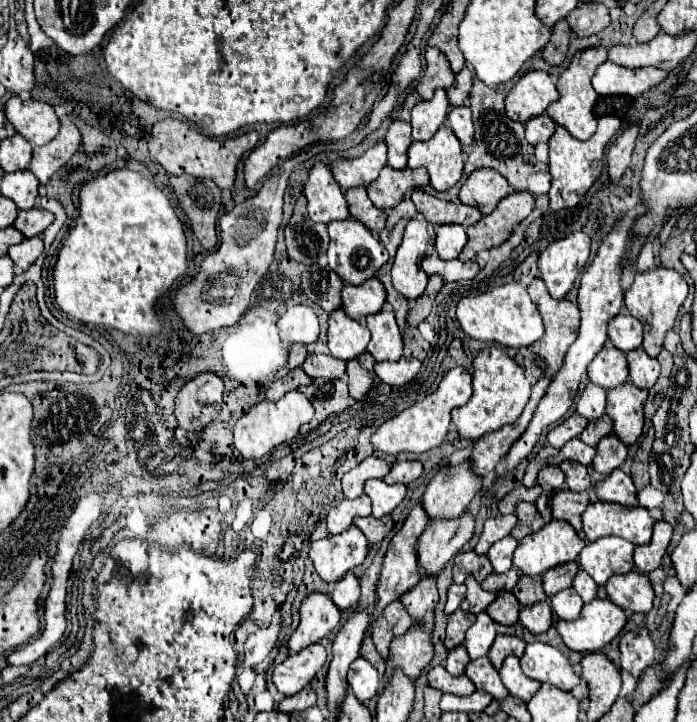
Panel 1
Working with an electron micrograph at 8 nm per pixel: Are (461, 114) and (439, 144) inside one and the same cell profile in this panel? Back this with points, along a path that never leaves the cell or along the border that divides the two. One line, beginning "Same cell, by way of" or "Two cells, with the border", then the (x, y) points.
Two cells, with the border (446, 125), (449, 125), (449, 128), (453, 130), (455, 136), (457, 136), (459, 142), (461, 142), (464, 148)

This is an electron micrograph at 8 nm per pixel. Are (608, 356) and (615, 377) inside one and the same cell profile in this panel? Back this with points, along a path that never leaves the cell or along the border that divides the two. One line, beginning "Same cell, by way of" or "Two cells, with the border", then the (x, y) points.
Same cell, by way of (609, 368)

